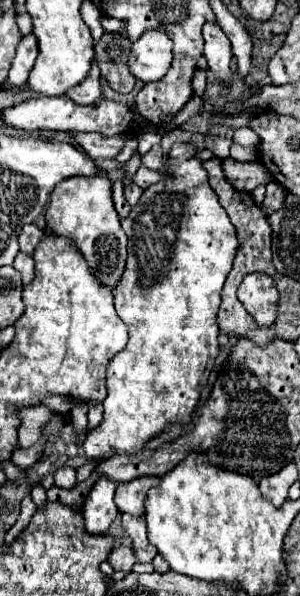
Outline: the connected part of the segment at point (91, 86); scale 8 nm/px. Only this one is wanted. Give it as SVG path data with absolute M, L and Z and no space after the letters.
M97 64L93 66L93 70L89 72L89 76L85 78L85 82L81 82L81 86L73 88L67 92L67 96L71 100L75 100L77 104L97 104L99 96L101 96L101 84L99 84L99 68Z

